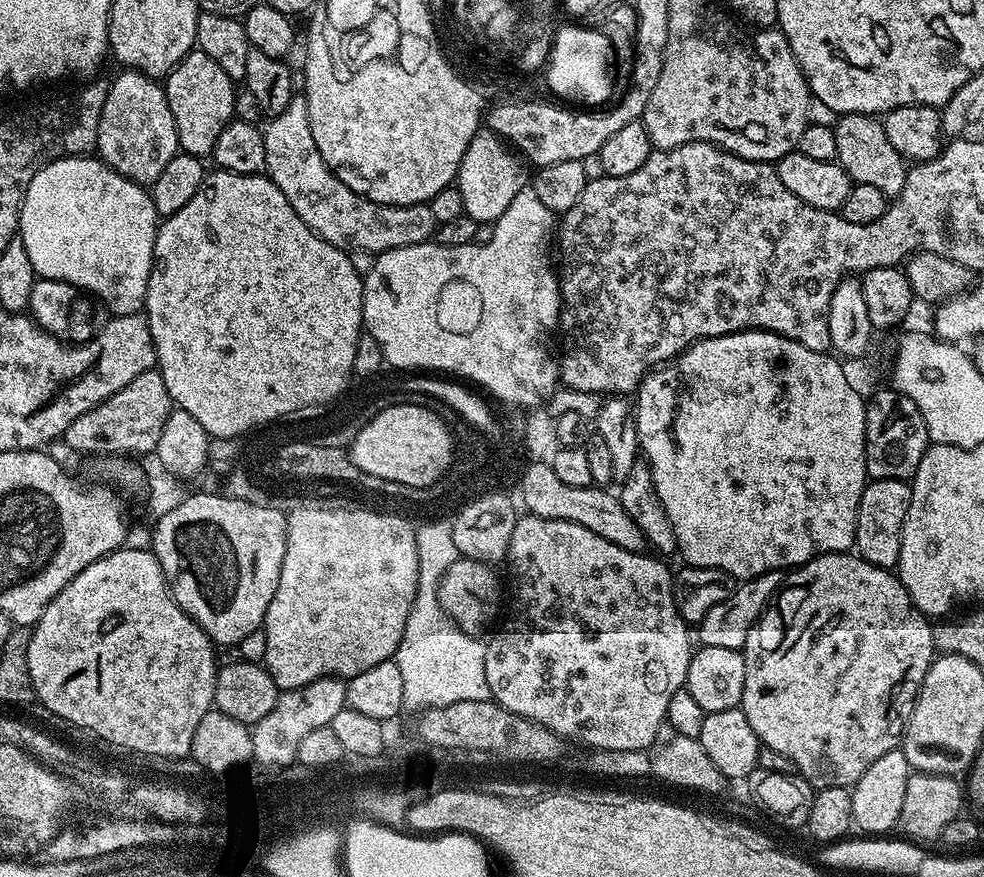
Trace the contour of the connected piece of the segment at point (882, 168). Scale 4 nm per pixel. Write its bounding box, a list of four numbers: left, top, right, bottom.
[835,112,908,198]

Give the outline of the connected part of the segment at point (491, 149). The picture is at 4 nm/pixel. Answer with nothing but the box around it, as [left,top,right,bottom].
[455,130,526,222]

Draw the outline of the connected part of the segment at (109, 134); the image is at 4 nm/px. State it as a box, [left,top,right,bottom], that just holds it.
[96,70,179,186]

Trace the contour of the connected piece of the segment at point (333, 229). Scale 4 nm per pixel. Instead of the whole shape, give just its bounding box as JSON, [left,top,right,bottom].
[262,94,436,254]

